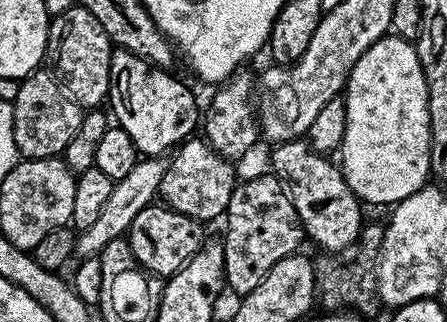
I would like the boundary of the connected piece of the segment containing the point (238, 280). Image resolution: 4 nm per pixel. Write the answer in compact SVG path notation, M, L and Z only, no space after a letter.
M271 172L260 174L257 178L252 178L249 182L241 181L237 185L236 191L230 196L226 223L228 227L222 233L224 243L224 280L229 291L233 290L236 296L243 296L254 292L258 284L262 284L262 279L266 277L266 272L278 264L286 256L297 253L301 249L300 238L302 239L302 227L298 220L298 212L294 208L292 198L284 188L283 182Z

